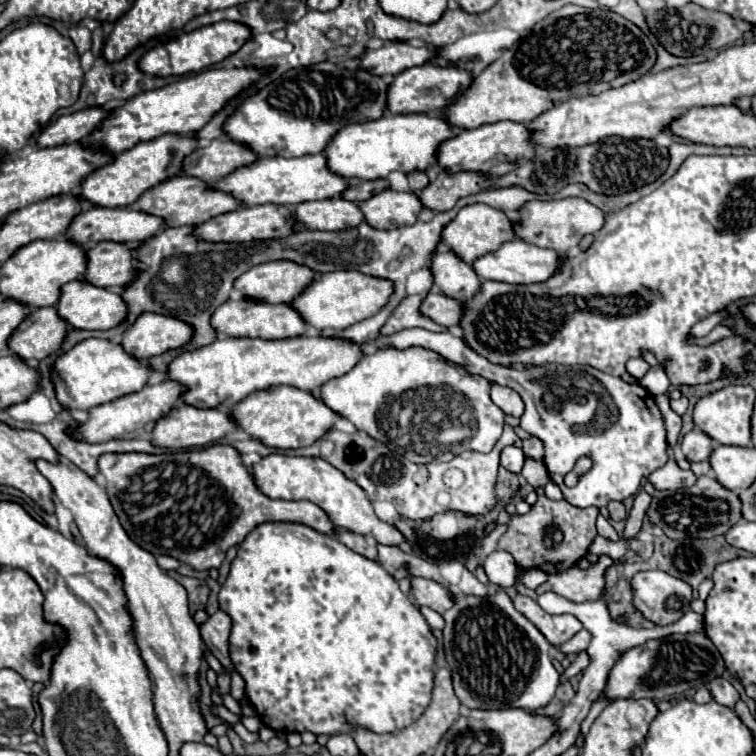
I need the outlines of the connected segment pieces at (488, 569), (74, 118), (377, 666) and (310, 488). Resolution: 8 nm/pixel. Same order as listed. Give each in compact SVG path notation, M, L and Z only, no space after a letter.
M493 551L485 559L483 567L485 567L485 573L487 573L489 581L495 583L495 585L511 587L517 581L517 571L519 569L517 569L513 557L509 553L505 553L505 551Z
M87 107L71 115L59 117L51 123L37 139L39 147L55 147L67 143L81 143L85 133L93 129L93 125L101 125L101 117L109 117L109 111L103 107Z
M263 523L255 527L239 545L237 557L231 563L229 577L221 585L219 609L231 615L233 621L229 635L229 655L235 671L245 681L245 697L257 709L261 721L273 731L285 733L309 731L313 735L331 737L337 733L355 733L359 727L363 727L369 729L371 733L399 733L401 729L417 721L417 717L421 717L421 713L429 707L435 677L435 651L437 651L435 635L431 633L421 611L413 605L413 601L409 601L405 593L401 593L399 583L377 561L347 549L335 537L329 537L299 523Z
M267 455L259 463L251 465L253 481L261 493L273 499L293 499L293 501L311 501L325 509L329 513L329 519L333 525L349 529L359 535L375 535L377 543L383 545L399 545L403 543L403 535L389 523L381 521L371 507L371 501L367 499L365 491L355 483L349 481L341 471L337 471L331 463L319 459L319 457L289 457L289 455Z

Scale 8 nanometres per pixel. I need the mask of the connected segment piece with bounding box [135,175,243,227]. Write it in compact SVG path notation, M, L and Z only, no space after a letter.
M179 175L179 177L167 179L161 185L145 191L139 197L139 201L135 203L135 207L139 207L145 213L163 217L167 227L181 227L181 225L199 225L221 213L241 209L243 201L237 201L237 197L233 197L231 193L221 193L219 189L209 189L209 185L205 181L197 181L197 177Z

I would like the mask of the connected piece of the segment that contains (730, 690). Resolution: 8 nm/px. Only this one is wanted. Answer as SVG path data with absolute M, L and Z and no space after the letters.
M715 677L709 683L709 691L713 695L713 699L725 707L735 707L737 699L739 699L739 691L733 687L733 683L727 677Z

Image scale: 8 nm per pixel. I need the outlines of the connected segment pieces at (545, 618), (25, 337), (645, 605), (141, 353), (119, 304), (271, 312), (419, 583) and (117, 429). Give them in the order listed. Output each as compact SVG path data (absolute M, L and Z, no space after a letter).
M517 595L513 599L515 609L523 613L553 647L561 647L565 641L569 641L579 629L583 629L581 621L575 615L551 615L541 609L541 605L525 595Z
M33 309L31 315L19 325L9 339L9 349L27 363L39 363L41 359L57 353L69 333L69 325L57 317L57 309Z
M643 571L631 579L635 607L657 625L679 621L693 599L689 583L661 571Z
M143 313L137 323L123 335L123 347L137 359L149 359L169 349L189 345L193 329L185 321L173 321L159 313Z
M77 279L63 285L57 309L59 309L59 315L71 327L77 327L77 329L113 329L119 323L123 323L129 313L129 307L125 305L125 301L121 301L121 295L101 289L97 285L89 285L89 281L85 279Z
M229 299L225 301L211 317L211 325L217 329L217 333L229 335L229 337L261 337L261 339L287 339L287 337L297 337L305 335L307 327L305 321L301 321L301 315L297 309L293 309L291 303L263 303L263 301L253 301L253 299Z
M413 577L411 579L411 597L413 597L415 605L427 605L427 607L435 609L437 613L445 613L447 609L453 607L451 591L433 579Z
M165 381L161 385L147 385L139 393L131 393L111 403L93 407L91 417L79 423L75 437L85 439L89 443L101 443L109 439L139 439L139 435L149 435L153 431L153 425L157 425L157 417L165 417L169 409L175 409L179 399L181 399L181 385L177 385L177 381Z

